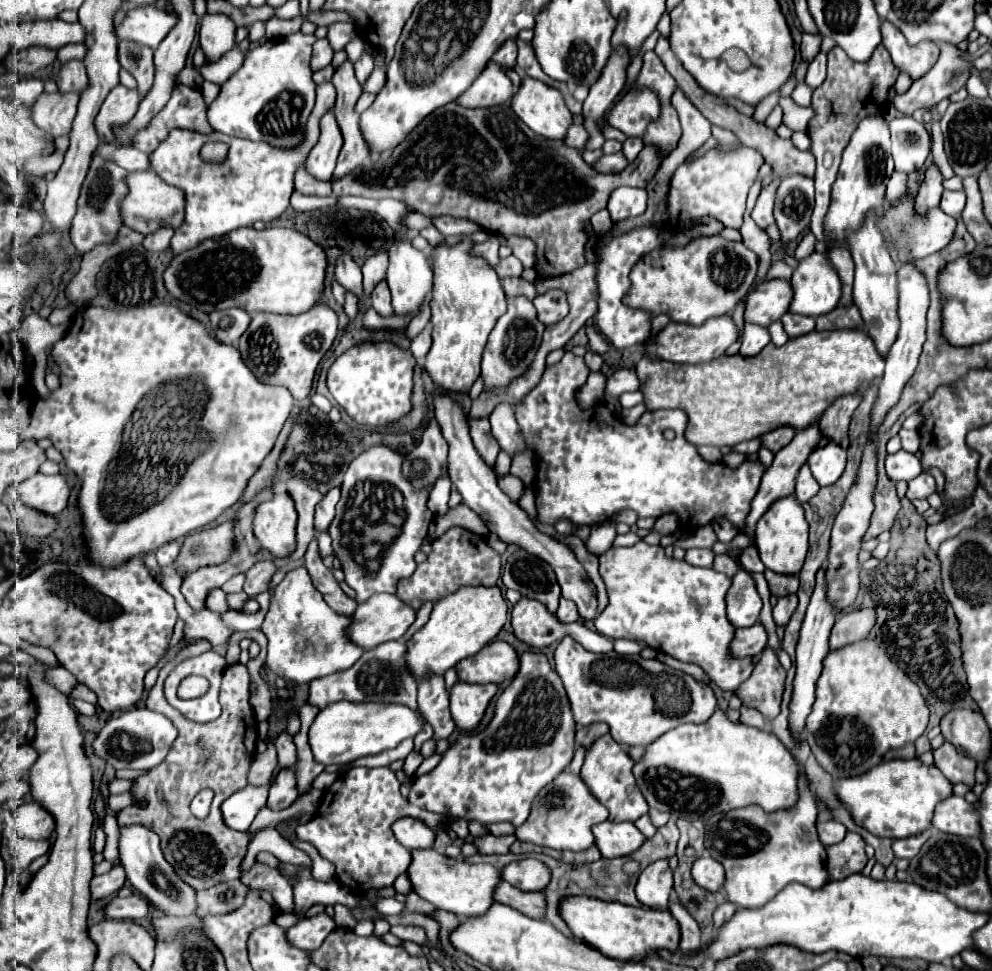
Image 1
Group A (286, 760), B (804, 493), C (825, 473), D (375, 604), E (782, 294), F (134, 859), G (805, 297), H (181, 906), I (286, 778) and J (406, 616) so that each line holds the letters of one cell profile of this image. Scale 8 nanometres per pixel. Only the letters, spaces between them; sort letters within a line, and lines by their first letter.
A
B
C
D J
E
F H
G
I

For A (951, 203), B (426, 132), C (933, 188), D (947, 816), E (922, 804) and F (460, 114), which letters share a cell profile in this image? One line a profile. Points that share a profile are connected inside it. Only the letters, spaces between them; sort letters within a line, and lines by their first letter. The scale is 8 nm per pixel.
A
B F
C
D
E

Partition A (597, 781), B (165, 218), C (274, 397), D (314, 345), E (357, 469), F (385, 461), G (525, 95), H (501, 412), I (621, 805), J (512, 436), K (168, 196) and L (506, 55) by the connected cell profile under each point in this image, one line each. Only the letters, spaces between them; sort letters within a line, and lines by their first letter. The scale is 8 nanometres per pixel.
A I
B K
C
D
E F
G
H J
L

